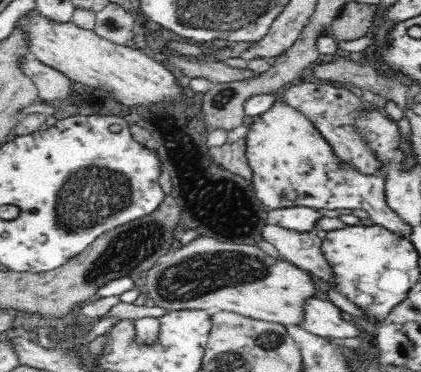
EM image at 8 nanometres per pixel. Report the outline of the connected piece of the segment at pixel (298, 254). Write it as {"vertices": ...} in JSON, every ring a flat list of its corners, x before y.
{"vertices":[[267,223,262,228,262,236,277,248,279,257,322,278,332,291,339,291,333,268,321,249,323,240,316,233,300,233]]}

